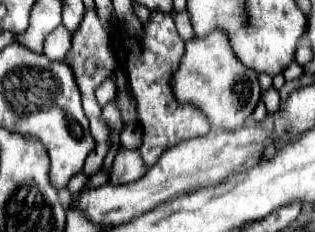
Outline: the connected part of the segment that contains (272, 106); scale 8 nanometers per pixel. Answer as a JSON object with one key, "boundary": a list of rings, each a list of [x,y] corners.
{"boundary":[[[269,88],[267,92],[263,92],[263,102],[269,114],[275,113],[281,105],[281,98],[279,98],[279,92],[275,88]]]}

